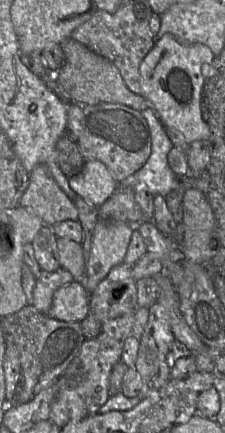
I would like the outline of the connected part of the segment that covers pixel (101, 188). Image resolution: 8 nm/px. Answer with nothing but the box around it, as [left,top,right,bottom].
[68,161,118,207]

